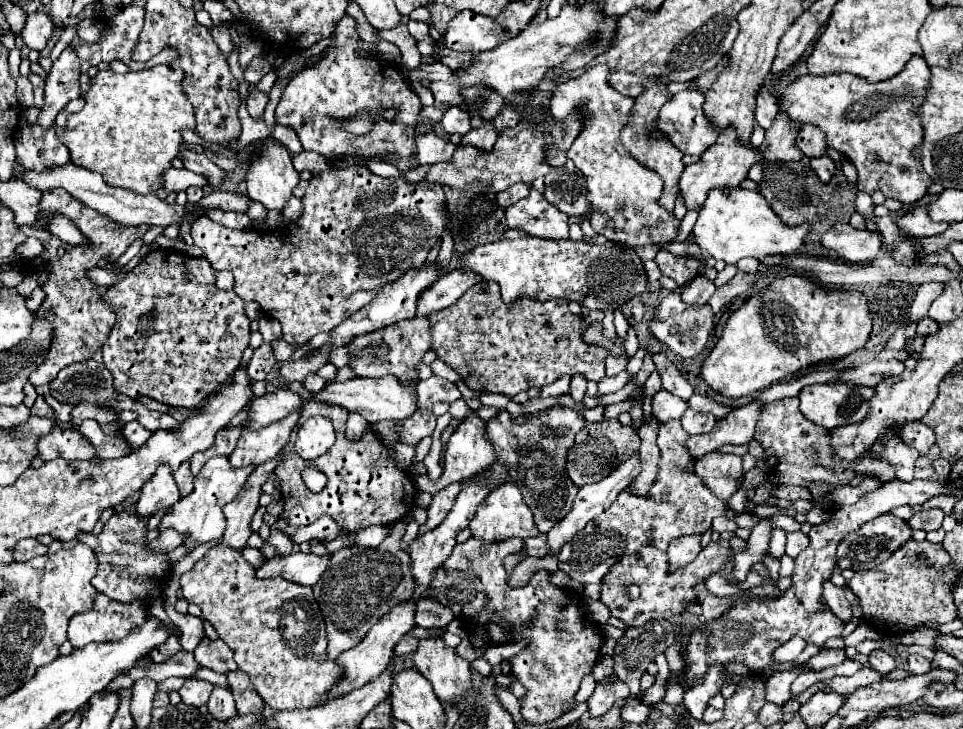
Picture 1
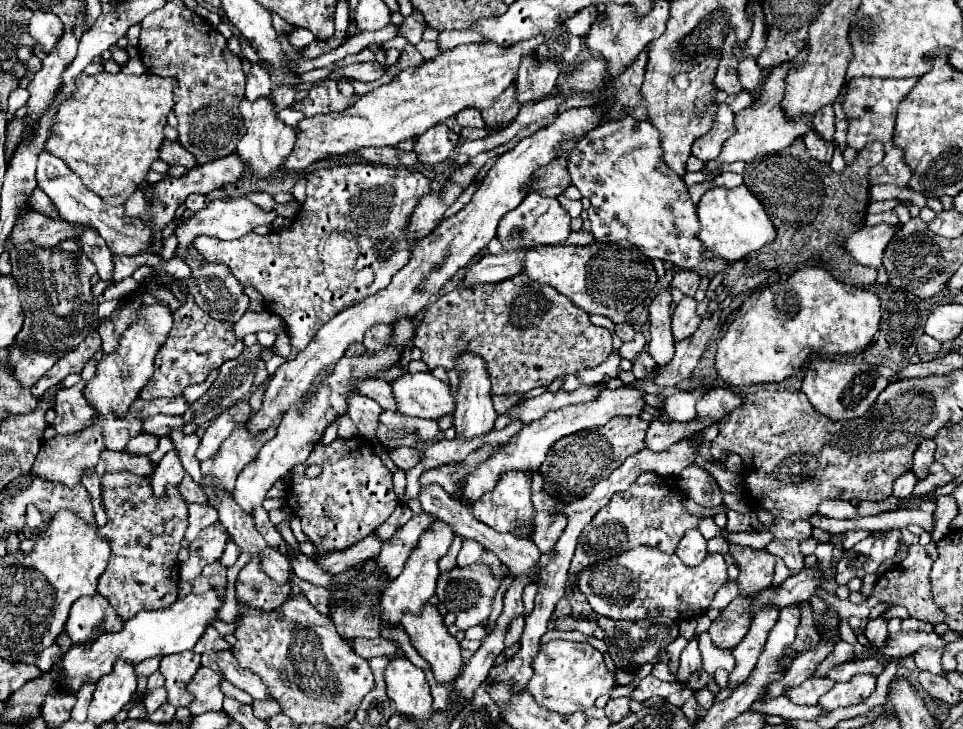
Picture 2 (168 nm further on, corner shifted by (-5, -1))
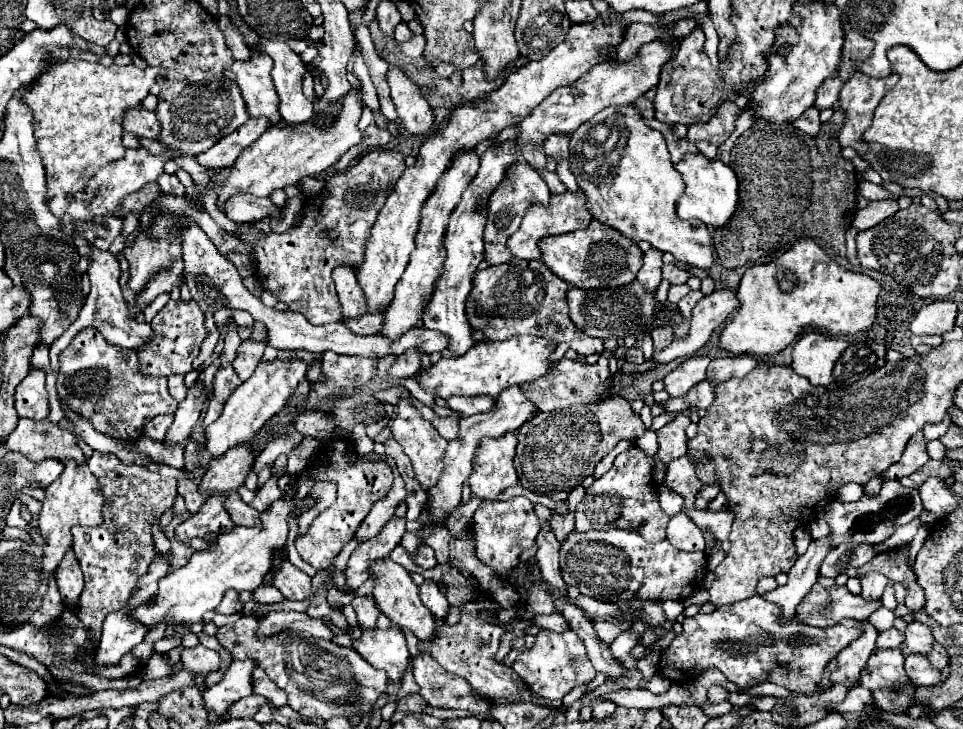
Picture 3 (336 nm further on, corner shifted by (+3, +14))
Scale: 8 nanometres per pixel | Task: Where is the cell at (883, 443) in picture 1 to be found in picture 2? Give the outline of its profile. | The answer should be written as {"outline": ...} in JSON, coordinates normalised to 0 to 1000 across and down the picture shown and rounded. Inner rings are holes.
{"outline":[[[945,646],[945,649],[941,649],[939,654],[930,657],[930,663],[928,663],[928,682],[933,682],[933,684],[943,684],[943,682],[947,679],[949,665],[951,665],[951,654],[947,654],[947,646]]]}

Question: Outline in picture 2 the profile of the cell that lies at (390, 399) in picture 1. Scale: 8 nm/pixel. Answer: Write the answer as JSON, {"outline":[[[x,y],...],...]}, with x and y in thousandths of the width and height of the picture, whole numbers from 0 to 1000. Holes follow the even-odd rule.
{"outline":[[[420,512],[407,523],[407,536],[413,550],[413,567],[424,572],[455,575],[471,569],[471,545],[467,525],[453,520],[449,512]]]}

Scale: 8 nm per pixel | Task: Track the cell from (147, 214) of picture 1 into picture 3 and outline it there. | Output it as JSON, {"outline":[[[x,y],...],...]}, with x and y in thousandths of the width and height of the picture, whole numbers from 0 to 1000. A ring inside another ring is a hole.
{"outline":[[[241,269],[237,277],[237,285],[233,285],[233,296],[241,305],[268,305],[272,299],[289,296],[291,285],[287,285],[280,272],[268,272],[268,269]]]}

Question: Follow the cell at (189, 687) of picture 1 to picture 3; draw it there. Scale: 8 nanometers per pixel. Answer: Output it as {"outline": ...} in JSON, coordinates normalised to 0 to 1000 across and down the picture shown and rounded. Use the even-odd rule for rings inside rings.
{"outline":[[[206,883],[204,889],[189,892],[189,914],[197,925],[201,925],[201,936],[208,947],[214,944],[214,927],[218,922],[224,922],[228,911],[231,911],[231,903],[226,900],[226,894],[216,892],[210,883]]]}

